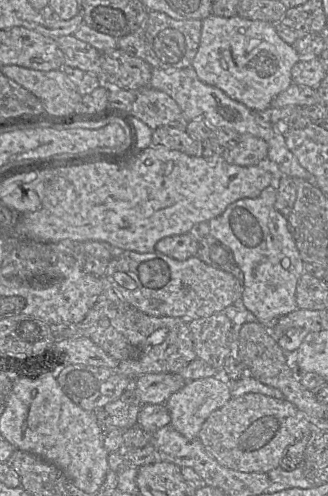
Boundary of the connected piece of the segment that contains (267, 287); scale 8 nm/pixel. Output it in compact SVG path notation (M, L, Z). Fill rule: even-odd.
M276 181L256 198L243 198L230 204L224 213L208 222L210 236L230 249L242 271L244 306L263 325L297 309L296 287L304 273L301 259L287 219L274 207Z

